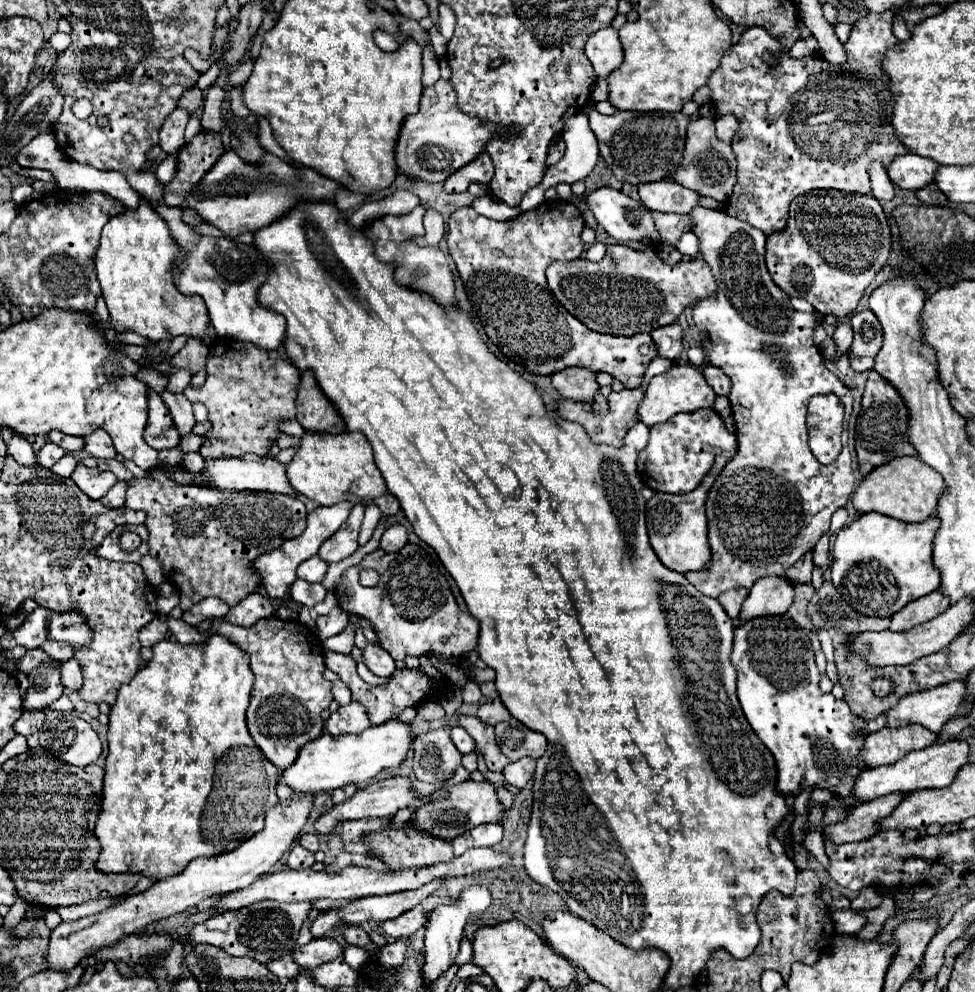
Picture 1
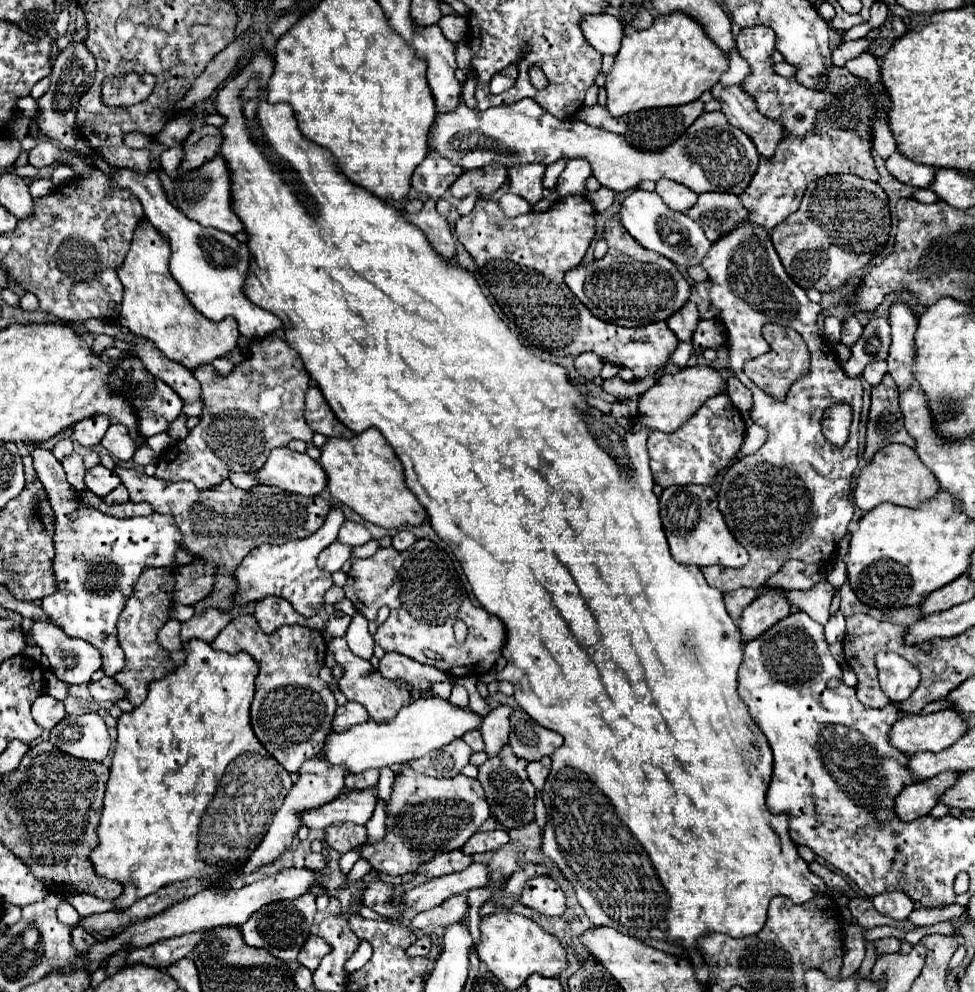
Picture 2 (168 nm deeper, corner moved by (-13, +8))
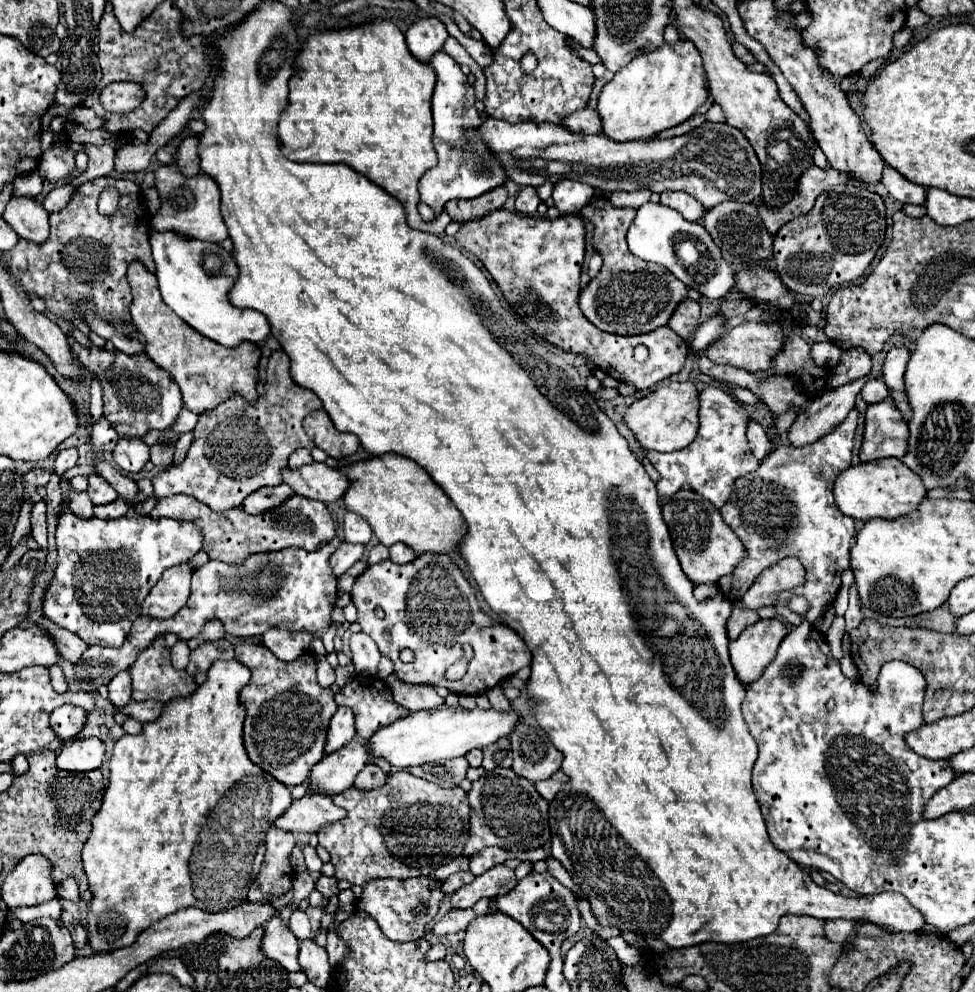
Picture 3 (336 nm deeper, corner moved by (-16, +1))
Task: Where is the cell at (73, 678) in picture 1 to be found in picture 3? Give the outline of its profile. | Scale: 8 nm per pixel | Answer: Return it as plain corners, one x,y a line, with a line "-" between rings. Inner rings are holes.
130,700
130,702
124,704
124,706
114,706
114,712
128,714
128,716
132,716
132,718
138,720
138,722
152,722
154,718
160,716
162,706
164,706
164,704
162,704
162,702
156,702
156,700
144,700
144,702

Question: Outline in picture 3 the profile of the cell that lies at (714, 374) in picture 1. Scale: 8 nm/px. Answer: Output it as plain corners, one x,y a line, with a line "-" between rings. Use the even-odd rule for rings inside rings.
754,418
748,420
748,442
750,442
752,454
754,454
758,460
764,458
764,454
768,454
768,450
772,450
770,444
768,444
768,440
766,440
764,426
762,426
758,420
754,420

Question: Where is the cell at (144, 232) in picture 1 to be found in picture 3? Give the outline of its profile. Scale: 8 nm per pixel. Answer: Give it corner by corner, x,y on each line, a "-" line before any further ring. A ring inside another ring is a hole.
134,260
128,266
128,280
134,296
134,302
130,306
132,324
144,336
148,358
164,368
180,386
184,406
188,410
202,414
204,410
210,410
224,402
232,392
248,398
248,402
256,402
256,366
260,360
260,350
256,344
242,342
236,348
226,348
202,336
192,326
184,324
178,314
168,310
160,296
154,272
146,270
142,262

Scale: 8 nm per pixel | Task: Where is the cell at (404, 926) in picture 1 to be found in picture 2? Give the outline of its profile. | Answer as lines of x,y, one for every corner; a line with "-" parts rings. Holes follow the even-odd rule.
455,895
449,901
445,901
443,905
419,913
411,921
411,927
427,931
427,929
433,929
433,927
439,927
439,925
447,927
447,925
459,923
467,915
467,907
469,907
467,897
465,895

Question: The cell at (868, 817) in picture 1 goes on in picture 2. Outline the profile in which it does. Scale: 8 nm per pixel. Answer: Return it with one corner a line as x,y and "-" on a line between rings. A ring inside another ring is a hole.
945,771
933,779
925,779
921,783
905,787
901,795
895,801
895,811
901,821
915,821
923,815
929,815
929,811
939,803
941,795
957,783
959,775
957,771

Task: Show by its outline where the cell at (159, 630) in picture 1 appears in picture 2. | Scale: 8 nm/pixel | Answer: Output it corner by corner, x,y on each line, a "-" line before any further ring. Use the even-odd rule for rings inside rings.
169,619
163,625
163,629
159,631
159,643
161,643
163,649
167,649
167,651
179,651
181,649
179,629
181,629
181,623
175,621
175,619

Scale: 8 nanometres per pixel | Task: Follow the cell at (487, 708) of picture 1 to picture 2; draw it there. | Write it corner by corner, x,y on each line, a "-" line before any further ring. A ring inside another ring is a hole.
497,707
493,709
485,719
483,719
483,725
481,725
481,737
485,741
485,753
487,757
493,757
497,755
505,745
507,745
507,739
509,739
509,715
513,713
511,707

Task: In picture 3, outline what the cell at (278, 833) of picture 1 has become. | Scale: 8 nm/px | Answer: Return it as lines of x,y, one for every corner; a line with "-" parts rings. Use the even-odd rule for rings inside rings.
348,742
340,750
326,754
318,764
312,766
308,778
308,794
340,794
354,784
356,774
368,762
368,750
360,742

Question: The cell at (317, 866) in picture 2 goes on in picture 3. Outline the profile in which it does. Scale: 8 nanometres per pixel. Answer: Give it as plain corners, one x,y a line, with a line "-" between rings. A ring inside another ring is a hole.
320,874
318,882
316,882
316,890
318,890
318,892
322,892
326,898
330,898
330,896
338,894
336,878
334,878
334,876
324,876
324,874

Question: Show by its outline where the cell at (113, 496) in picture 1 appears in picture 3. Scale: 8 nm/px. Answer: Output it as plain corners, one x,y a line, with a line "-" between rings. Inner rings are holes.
118,498
110,504
94,506
94,516
96,518
122,518
128,512
128,508
130,508
130,504
124,502
124,498

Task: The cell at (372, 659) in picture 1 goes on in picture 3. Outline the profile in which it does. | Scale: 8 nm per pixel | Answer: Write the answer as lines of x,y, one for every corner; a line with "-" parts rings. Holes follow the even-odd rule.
392,672
390,676
384,678
386,686
390,688
394,700
408,708
410,712
416,710
426,710
426,708
436,708
444,704
444,698
438,696
438,692
428,686
428,684
408,684
408,682
400,682
400,678

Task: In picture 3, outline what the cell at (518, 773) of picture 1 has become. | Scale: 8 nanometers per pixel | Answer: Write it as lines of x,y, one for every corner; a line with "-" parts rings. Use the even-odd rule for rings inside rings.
558,770
558,772
554,772
550,778
540,780
540,782
536,782
534,786
536,786
536,790
540,792
540,796
542,796
542,798
552,800
552,798
556,796
556,792
560,790
560,786
562,786
566,780
568,780
568,778
566,778
566,774
564,774
562,770

